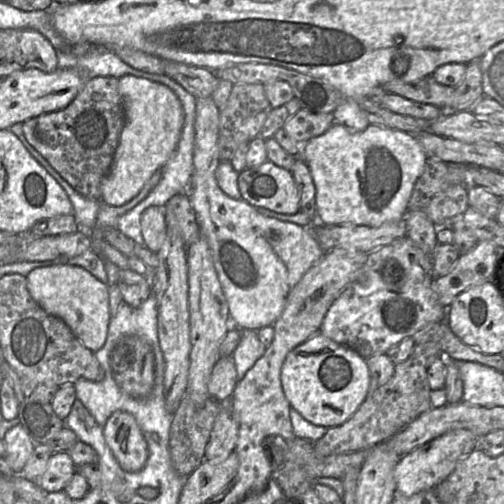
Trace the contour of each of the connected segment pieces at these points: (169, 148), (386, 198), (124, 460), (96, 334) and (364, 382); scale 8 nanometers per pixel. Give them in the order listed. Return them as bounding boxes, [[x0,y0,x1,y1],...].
[[101,75,184,206],[301,124,427,227],[103,411,148,472],[26,265,109,353],[280,332,370,428]]

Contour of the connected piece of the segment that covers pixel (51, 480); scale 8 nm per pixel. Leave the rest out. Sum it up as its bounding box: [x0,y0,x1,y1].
[35,452,77,492]

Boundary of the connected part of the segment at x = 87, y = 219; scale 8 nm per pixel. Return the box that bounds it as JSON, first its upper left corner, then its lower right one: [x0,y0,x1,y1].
[10,123,99,232]

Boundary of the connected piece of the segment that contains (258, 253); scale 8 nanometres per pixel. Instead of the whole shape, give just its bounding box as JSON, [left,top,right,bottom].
[189,96,325,331]

